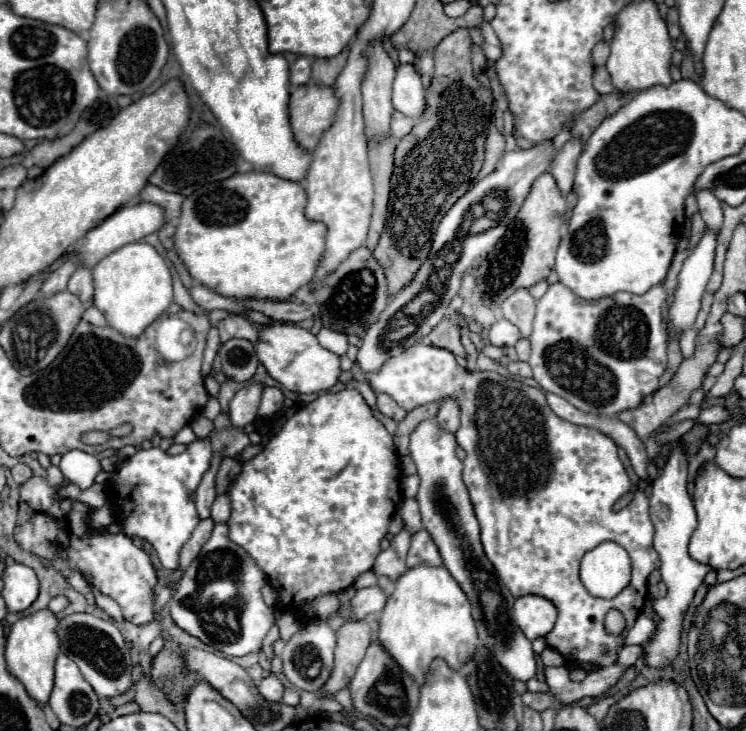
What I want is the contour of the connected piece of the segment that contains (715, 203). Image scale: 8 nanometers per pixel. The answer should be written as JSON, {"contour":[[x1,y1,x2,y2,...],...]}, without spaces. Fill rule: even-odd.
{"contour":[[697,190,695,196,699,202,699,212,705,220,705,226,719,230,721,222,723,222,723,210,721,210,719,198,711,190]]}

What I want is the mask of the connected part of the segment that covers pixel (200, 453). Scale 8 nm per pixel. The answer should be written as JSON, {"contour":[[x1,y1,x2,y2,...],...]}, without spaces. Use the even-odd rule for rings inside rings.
{"contour":[[197,438,177,456,169,456,161,448,139,450,115,472,111,502,123,516,123,532,127,536,147,538,147,542,151,542,151,546,157,550,161,564,169,570,179,566,181,546,189,540,191,532,199,524,193,494,203,474,209,470,211,456,211,440]]}

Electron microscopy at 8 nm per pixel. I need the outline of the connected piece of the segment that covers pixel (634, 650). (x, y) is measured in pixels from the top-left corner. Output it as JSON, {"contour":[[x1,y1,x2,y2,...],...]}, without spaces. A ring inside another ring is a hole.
{"contour":[[623,646,623,648,617,652,617,664,629,668,629,666,633,666,633,664,637,662,637,658,639,658,641,652,643,652,641,646]]}

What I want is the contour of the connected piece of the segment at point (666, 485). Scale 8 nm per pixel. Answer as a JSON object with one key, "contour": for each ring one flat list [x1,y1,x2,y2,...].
{"contour":[[675,442,671,448,671,454,667,458,667,464,663,466,663,472,659,478,653,482,653,492,651,492,651,522,655,526,655,538,653,538,653,548,659,554,659,570,661,570,661,580,667,586,667,596,659,600,651,600,657,616,661,618,657,624,655,636,649,640,645,648,645,664,663,668,671,660,675,660,677,650,679,650,679,638,681,638,681,624,683,624,683,612,689,608,695,590,701,586,705,574,712,568,693,560,687,552,689,538,693,530,697,528,697,514,693,508,693,500,689,496,689,460,683,450,683,442]]}

